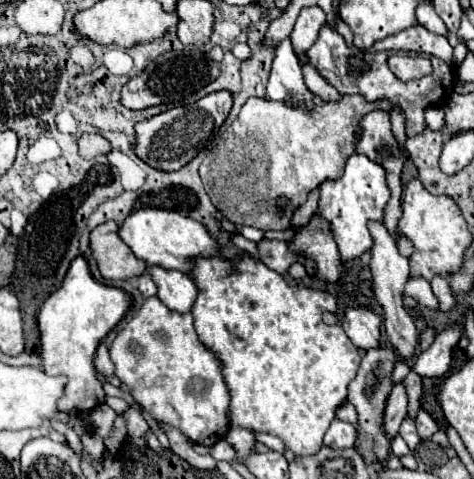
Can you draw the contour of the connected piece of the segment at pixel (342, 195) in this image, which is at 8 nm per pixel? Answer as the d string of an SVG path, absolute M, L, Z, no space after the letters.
M353 154L346 162L341 178L325 180L321 184L319 210L333 226L343 262L351 262L353 258L359 258L365 250L373 246L373 236L367 224L371 220L383 222L383 210L389 198L391 198L391 190L387 186L383 166L369 160L365 154Z

